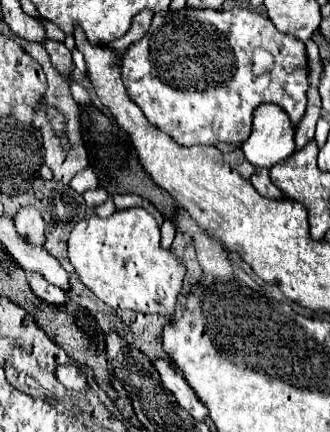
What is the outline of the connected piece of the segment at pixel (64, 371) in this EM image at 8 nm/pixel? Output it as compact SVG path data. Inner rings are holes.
M71 364L55 368L55 374L57 374L57 380L59 380L65 388L69 388L69 390L85 390L85 388L87 388L85 376L83 376L75 366L71 366Z

